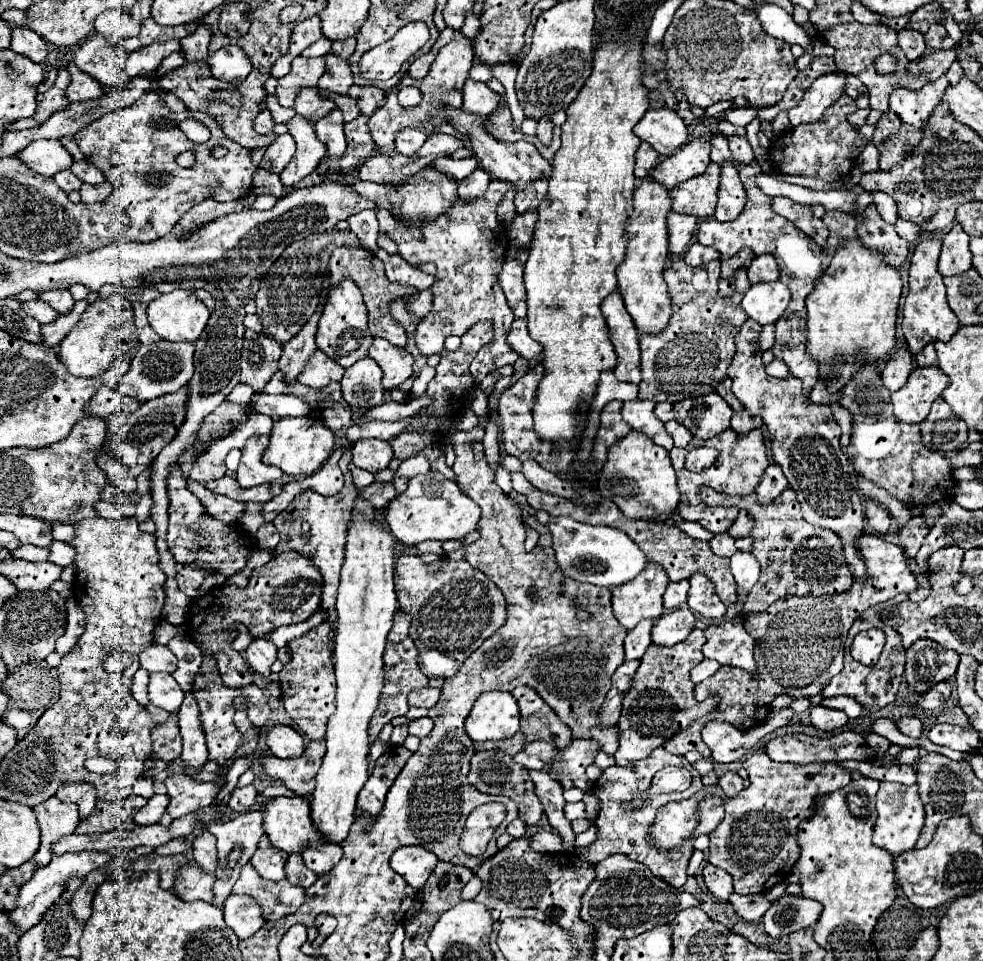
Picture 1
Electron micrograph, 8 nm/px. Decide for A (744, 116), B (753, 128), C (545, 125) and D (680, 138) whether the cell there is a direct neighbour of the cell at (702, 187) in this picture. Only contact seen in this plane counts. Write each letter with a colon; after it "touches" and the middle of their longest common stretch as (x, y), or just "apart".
A: apart
B: apart
C: apart
D: apart

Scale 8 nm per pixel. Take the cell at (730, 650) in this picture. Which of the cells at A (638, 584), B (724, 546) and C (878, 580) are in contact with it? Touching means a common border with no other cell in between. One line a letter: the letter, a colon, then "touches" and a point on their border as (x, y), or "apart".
A: apart
B: apart
C: touches (753, 655)

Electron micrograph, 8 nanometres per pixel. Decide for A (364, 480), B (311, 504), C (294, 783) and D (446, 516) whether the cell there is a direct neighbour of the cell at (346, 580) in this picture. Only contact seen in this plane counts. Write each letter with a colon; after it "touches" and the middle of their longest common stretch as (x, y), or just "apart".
A: apart
B: touches (340, 571)
C: touches (319, 768)
D: touches (389, 530)

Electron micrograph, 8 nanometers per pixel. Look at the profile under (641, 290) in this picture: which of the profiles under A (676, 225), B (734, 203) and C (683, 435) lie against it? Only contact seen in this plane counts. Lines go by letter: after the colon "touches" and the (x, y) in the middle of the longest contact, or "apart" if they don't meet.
A: touches (667, 234)
B: apart
C: apart

